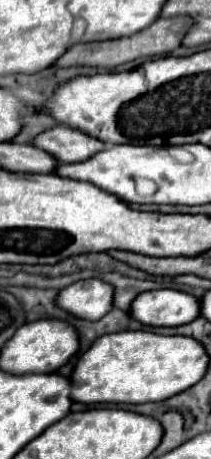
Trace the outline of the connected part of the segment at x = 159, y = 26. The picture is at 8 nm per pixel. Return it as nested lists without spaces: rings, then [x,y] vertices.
[[[160,17],[144,31],[124,37],[124,39],[112,39],[112,41],[100,41],[100,43],[78,43],[76,47],[70,47],[58,61],[58,67],[70,67],[70,65],[90,65],[90,67],[116,67],[126,61],[138,59],[138,57],[154,57],[162,53],[174,51],[178,45],[182,45],[182,39],[192,29],[194,19],[192,17]]]

